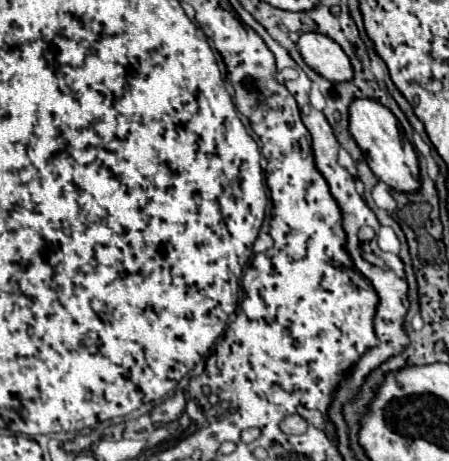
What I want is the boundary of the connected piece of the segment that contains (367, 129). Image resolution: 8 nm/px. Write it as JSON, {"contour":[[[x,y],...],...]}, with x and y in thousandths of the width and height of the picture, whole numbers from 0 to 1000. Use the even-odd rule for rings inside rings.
{"contour":[[[788,215],[780,228],[780,289],[793,302],[797,319],[811,328],[815,349],[829,375],[855,393],[869,410],[891,419],[931,419],[935,397],[935,367],[931,367],[931,336],[909,302],[895,297],[895,280],[882,254],[842,219],[829,215]]]}

